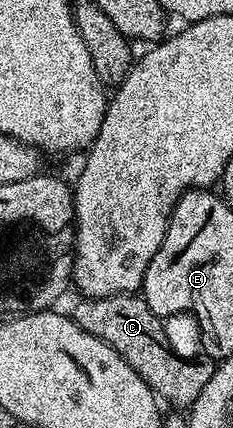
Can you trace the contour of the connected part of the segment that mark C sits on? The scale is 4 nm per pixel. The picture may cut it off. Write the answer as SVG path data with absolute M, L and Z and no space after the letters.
M136 293L112 294L106 298L80 299L74 310L71 310L73 321L83 328L83 332L91 332L103 344L115 348L119 356L147 383L162 403L170 402L173 408L188 408L192 405L207 380L211 380L214 363L209 360L192 362L189 358L180 358L169 343L169 334L165 331L166 323L147 308L144 297Z

